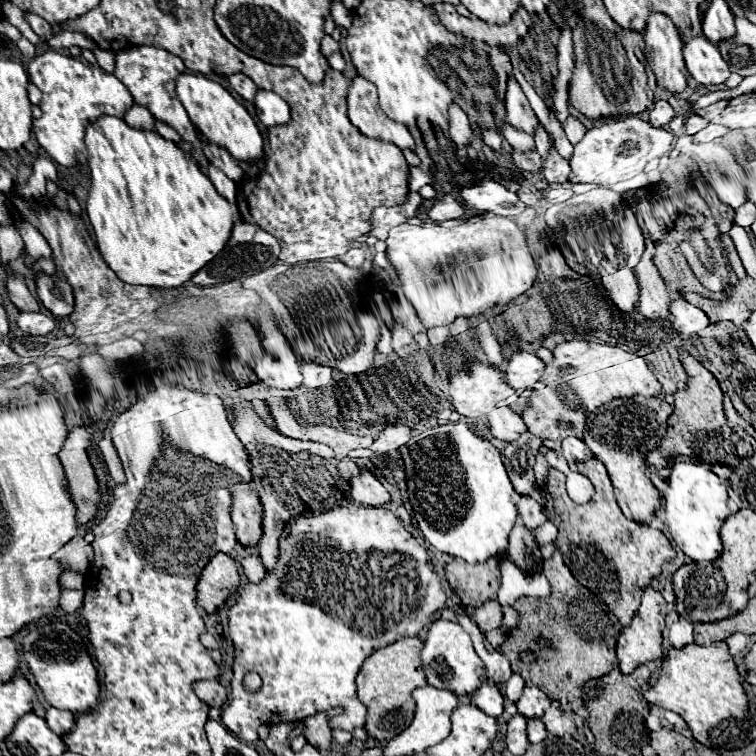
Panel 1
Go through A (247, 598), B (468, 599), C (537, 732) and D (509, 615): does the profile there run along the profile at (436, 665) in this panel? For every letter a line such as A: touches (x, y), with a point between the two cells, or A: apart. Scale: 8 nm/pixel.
A: touches (431, 622)
B: apart
C: apart
D: apart

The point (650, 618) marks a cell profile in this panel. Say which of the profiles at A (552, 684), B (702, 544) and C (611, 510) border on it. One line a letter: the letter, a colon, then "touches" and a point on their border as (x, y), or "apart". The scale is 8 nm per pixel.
A: touches (615, 646)
B: apart
C: touches (638, 607)

